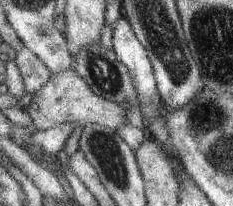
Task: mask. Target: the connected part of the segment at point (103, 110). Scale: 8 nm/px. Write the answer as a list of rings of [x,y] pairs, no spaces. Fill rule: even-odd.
[[[67,68],[57,74],[52,73],[48,82],[36,93],[30,105],[30,115],[34,117],[40,130],[50,130],[66,123],[99,124],[115,130],[120,125],[127,124],[127,111],[128,109],[124,109],[120,104],[108,102],[94,93],[75,68]]]

